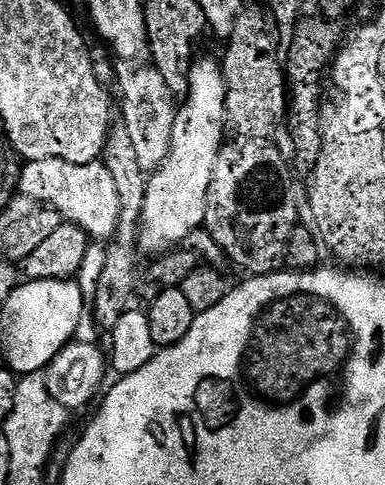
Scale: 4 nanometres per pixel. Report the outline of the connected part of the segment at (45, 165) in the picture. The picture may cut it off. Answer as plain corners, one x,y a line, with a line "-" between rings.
59,160
28,161
21,170
18,182
20,193
39,200
59,211
62,219
79,227
92,239
112,239
118,224
117,195
102,161
75,165

